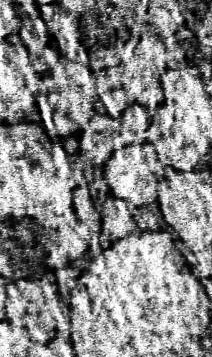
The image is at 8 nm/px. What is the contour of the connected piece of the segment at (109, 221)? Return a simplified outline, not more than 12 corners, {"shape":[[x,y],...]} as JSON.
{"shape":[[110,197],[102,209],[100,241],[110,249],[132,233],[128,203]]}

